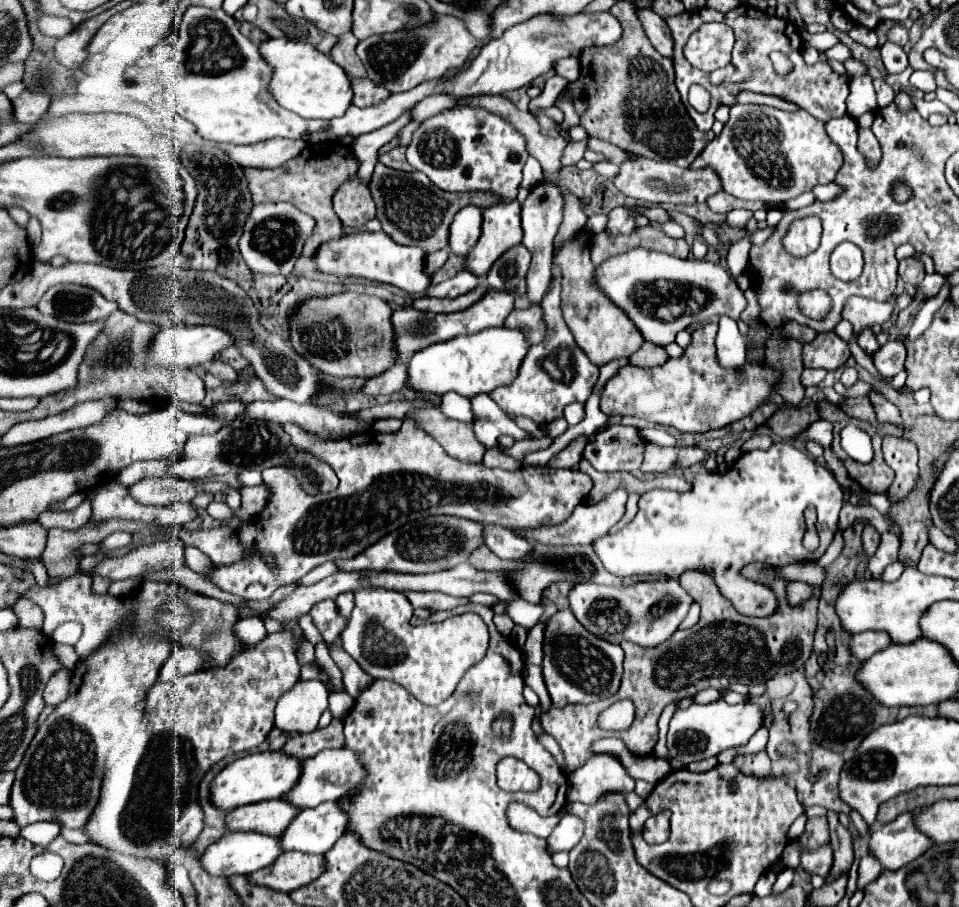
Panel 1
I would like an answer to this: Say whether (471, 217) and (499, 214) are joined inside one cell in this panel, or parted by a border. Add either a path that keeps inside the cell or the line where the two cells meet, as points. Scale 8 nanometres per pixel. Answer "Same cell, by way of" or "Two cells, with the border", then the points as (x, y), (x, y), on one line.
Two cells, with the border (466, 258), (469, 255), (469, 252), (475, 247), (475, 244), (477, 244), (479, 238), (481, 237), (482, 209)

